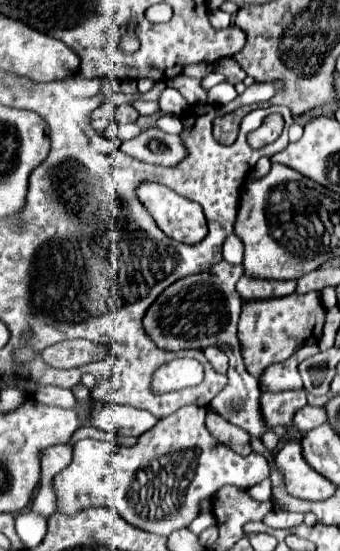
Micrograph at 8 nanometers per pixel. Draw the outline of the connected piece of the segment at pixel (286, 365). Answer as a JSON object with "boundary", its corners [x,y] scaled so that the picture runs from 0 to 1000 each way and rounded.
{"boundary":[[[897,626],[868,644],[856,644],[856,652],[832,655],[832,659],[803,659],[762,684],[762,706],[768,710],[785,710],[785,713],[891,706],[885,681],[874,673],[874,666],[879,666],[879,659],[891,652],[903,652],[903,648],[915,648],[926,641],[938,641],[938,630],[932,626]]]}

